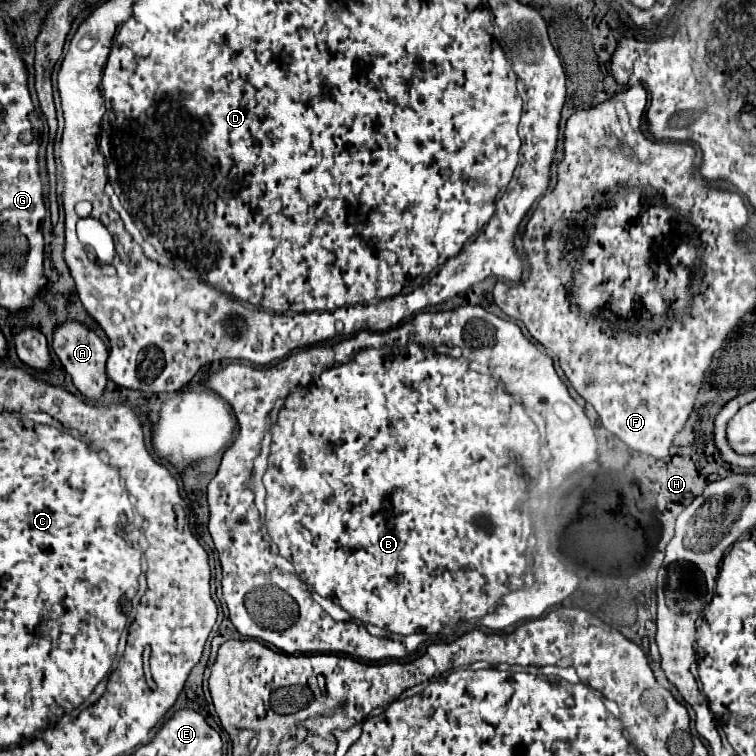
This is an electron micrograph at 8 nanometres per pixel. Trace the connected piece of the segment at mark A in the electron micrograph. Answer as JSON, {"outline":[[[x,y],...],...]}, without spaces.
{"outline":[[[65,320],[57,324],[53,332],[53,352],[61,360],[63,368],[67,374],[73,378],[75,388],[87,396],[87,398],[99,398],[105,390],[107,384],[107,374],[105,374],[105,362],[107,362],[107,344],[103,338],[99,338],[89,326],[77,322],[77,320]]]}

